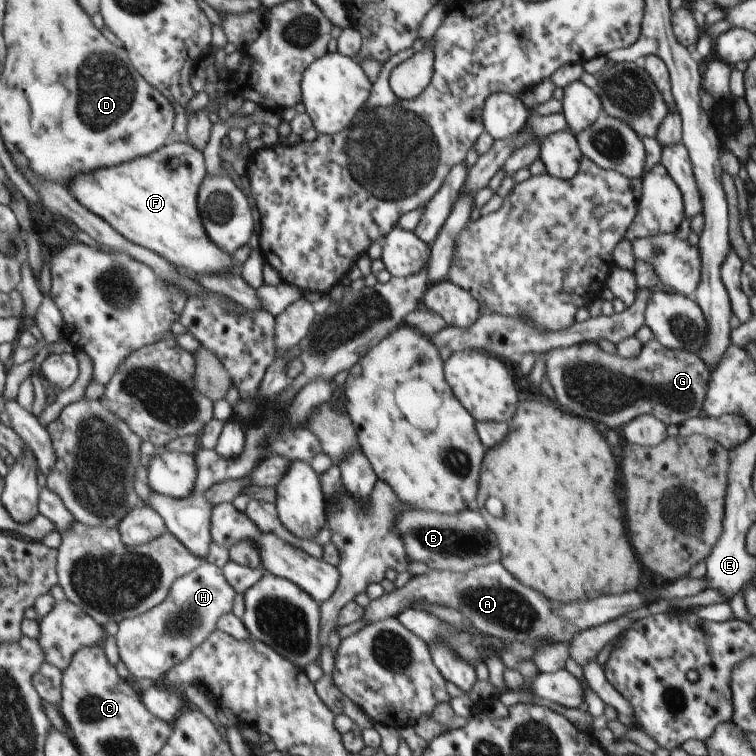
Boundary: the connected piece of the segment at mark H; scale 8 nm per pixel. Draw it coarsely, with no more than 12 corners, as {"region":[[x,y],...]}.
{"region":[[204,560],[115,638],[134,678],[158,685],[232,611]]}

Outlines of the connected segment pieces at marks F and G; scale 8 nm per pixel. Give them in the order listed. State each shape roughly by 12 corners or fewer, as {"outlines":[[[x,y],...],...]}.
{"outlines":[[[182,138],[69,190],[124,238],[199,275],[202,151]],[[656,339],[542,354],[570,414],[620,428],[699,416],[711,374]]]}

